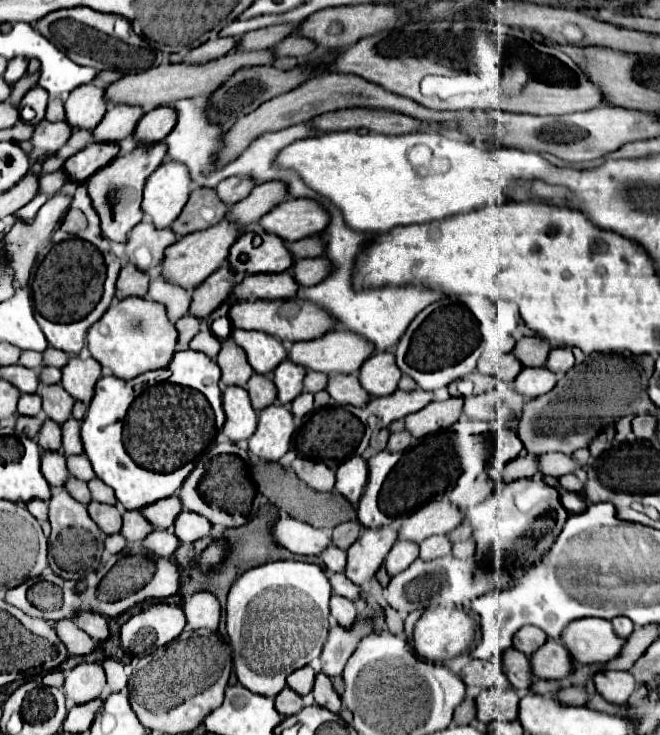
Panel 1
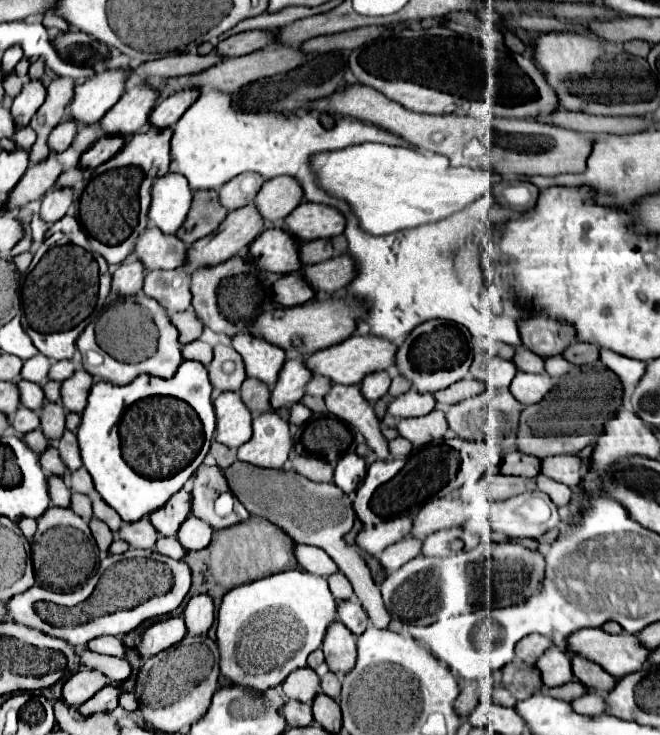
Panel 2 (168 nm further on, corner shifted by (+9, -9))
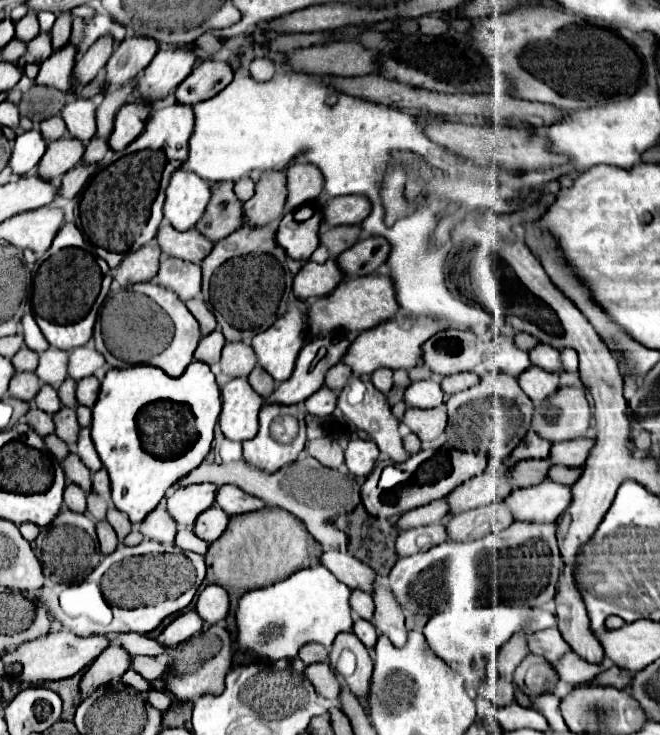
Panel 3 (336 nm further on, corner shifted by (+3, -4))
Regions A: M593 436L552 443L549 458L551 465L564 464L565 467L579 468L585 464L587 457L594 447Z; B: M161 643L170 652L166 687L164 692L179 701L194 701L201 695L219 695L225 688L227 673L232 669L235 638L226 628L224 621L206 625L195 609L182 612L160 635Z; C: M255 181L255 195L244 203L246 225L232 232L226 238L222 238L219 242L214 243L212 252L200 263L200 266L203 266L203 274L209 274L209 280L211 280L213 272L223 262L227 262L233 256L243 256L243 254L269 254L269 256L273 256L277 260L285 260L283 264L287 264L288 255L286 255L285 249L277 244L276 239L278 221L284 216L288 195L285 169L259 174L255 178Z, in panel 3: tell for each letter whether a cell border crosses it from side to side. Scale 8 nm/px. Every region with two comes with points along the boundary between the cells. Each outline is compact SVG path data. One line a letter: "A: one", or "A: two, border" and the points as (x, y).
A: one
B: two, border (205, 624), (192, 636), (170, 650)
C: two, border (277, 221), (256, 225), (246, 224)

